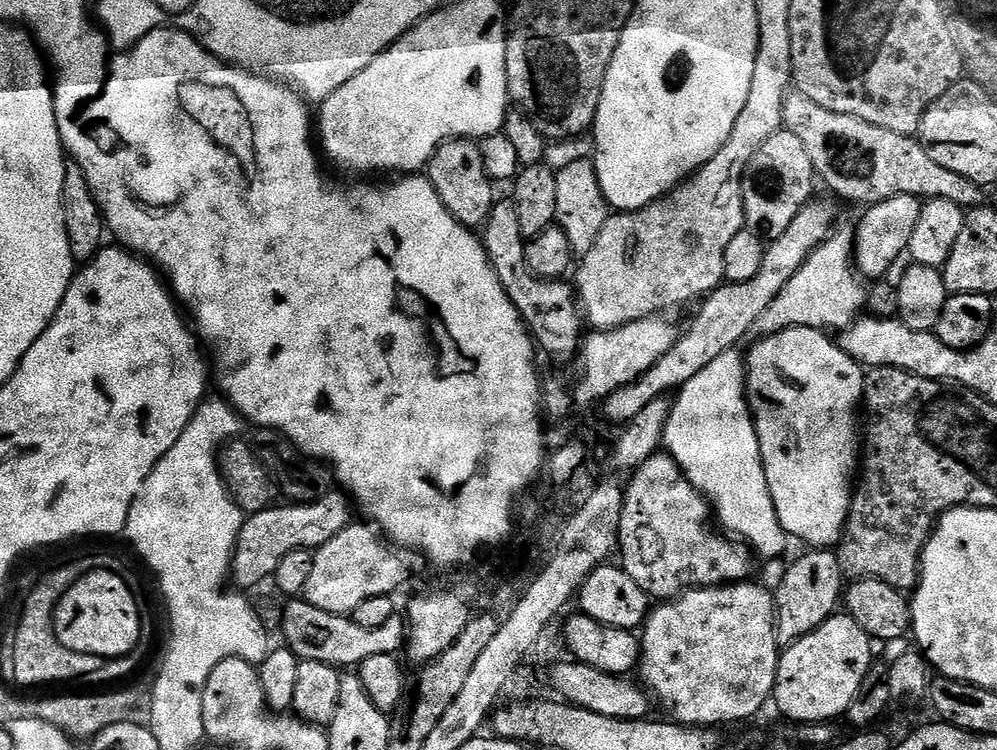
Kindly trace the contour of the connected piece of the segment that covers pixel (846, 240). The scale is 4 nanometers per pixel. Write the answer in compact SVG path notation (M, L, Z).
M837 227L828 237L828 241L825 244L819 244L808 256L808 261L804 263L802 270L798 270L798 274L794 274L794 278L790 278L790 282L786 282L786 286L782 286L782 294L778 294L778 298L774 298L774 302L770 302L770 306L766 306L766 310L760 315L758 322L754 322L752 332L757 337L763 338L778 334L787 328L821 328L824 330L849 328L853 320L861 315L866 304L866 296L862 288L860 292L861 281L858 279L858 273L854 267L853 243L853 229Z

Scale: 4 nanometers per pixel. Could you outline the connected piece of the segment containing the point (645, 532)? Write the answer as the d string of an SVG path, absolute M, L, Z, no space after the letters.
M667 454L651 456L642 467L637 468L635 472L631 473L629 480L632 481L627 481L624 489L624 505L622 506L622 522L620 523L618 560L622 565L624 572L630 574L630 578L634 578L634 582L638 582L638 586L642 586L642 590L648 593L653 601L663 602L666 600L674 600L677 596L684 595L690 588L719 588L721 584L743 584L751 581L753 577L755 577L752 575L755 574L756 563L758 563L756 553L739 539L729 538L727 535L717 531L715 527L712 529L711 526L708 525L708 516L710 520L710 505L708 499L706 499L706 497L704 497L702 493L686 479L686 477L684 477L684 471L676 465L676 460L673 456Z

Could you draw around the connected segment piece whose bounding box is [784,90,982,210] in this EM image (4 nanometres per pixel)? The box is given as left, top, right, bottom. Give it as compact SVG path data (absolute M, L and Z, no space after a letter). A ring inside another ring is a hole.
M789 91L784 98L784 128L798 134L799 140L805 144L810 162L822 184L824 180L830 191L837 192L842 199L849 200L852 204L871 206L898 194L919 196L924 200L954 202L965 210L971 210L981 203L981 185L970 182L970 178L962 178L962 174L954 174L954 170L938 166L938 162L934 162L930 159L930 154L926 154L919 139L894 134L894 130L882 130L882 126L862 122L862 118L854 118L850 114L834 114L834 110L822 110L822 106L810 102L810 98L798 91Z

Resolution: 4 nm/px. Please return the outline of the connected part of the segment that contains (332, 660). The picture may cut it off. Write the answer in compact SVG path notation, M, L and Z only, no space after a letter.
M302 598L291 599L282 610L280 626L286 638L287 647L301 660L322 661L332 667L352 668L359 666L366 658L375 654L395 655L407 641L407 623L401 615L390 618L378 630L358 626L351 617L330 614Z

